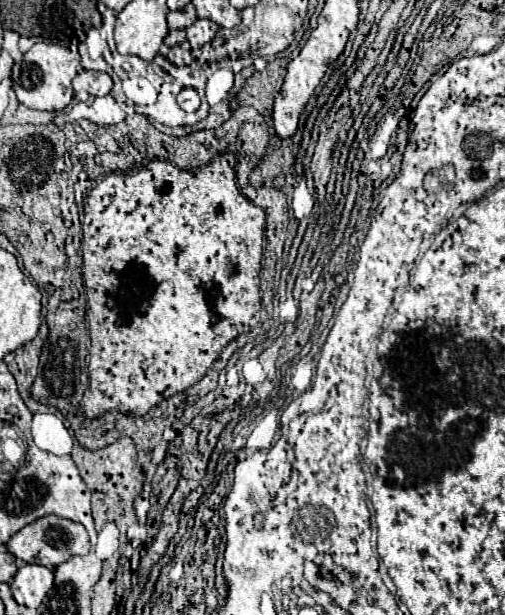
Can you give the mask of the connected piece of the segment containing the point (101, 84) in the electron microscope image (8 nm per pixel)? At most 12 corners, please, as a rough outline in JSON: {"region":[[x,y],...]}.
{"region":[[81,70],[73,88],[95,96],[111,92],[113,82],[107,72]]}

